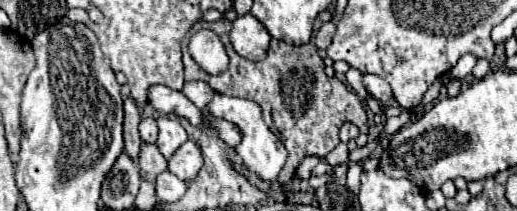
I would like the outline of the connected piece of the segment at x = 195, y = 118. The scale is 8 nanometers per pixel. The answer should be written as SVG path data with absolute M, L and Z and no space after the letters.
M154 86L150 88L150 104L164 114L178 114L186 120L190 120L190 124L200 126L202 124L202 112L178 90L166 88L166 86Z

